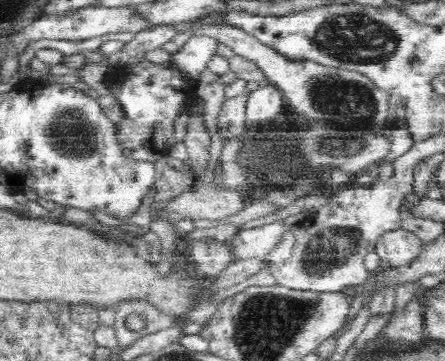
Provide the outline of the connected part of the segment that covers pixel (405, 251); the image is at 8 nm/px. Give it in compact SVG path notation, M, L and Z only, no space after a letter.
M401 229L378 238L374 252L380 258L380 270L387 271L409 265L425 252L425 246L414 234Z

